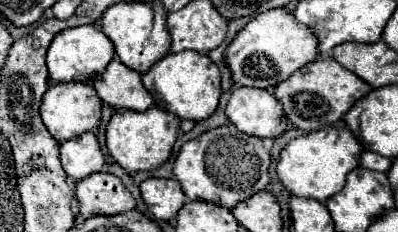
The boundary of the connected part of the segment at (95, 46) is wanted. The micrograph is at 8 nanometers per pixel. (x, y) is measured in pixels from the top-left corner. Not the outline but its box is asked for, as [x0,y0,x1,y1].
[47,25,115,83]

